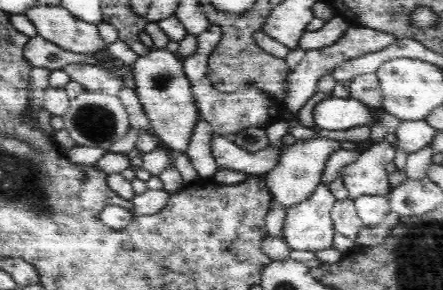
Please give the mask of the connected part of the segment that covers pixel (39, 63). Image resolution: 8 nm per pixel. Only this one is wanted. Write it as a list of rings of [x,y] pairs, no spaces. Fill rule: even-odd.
[[[39,35],[29,38],[24,47],[24,56],[31,66],[50,70],[61,70],[65,65],[75,62],[87,64],[87,55],[65,50]]]

